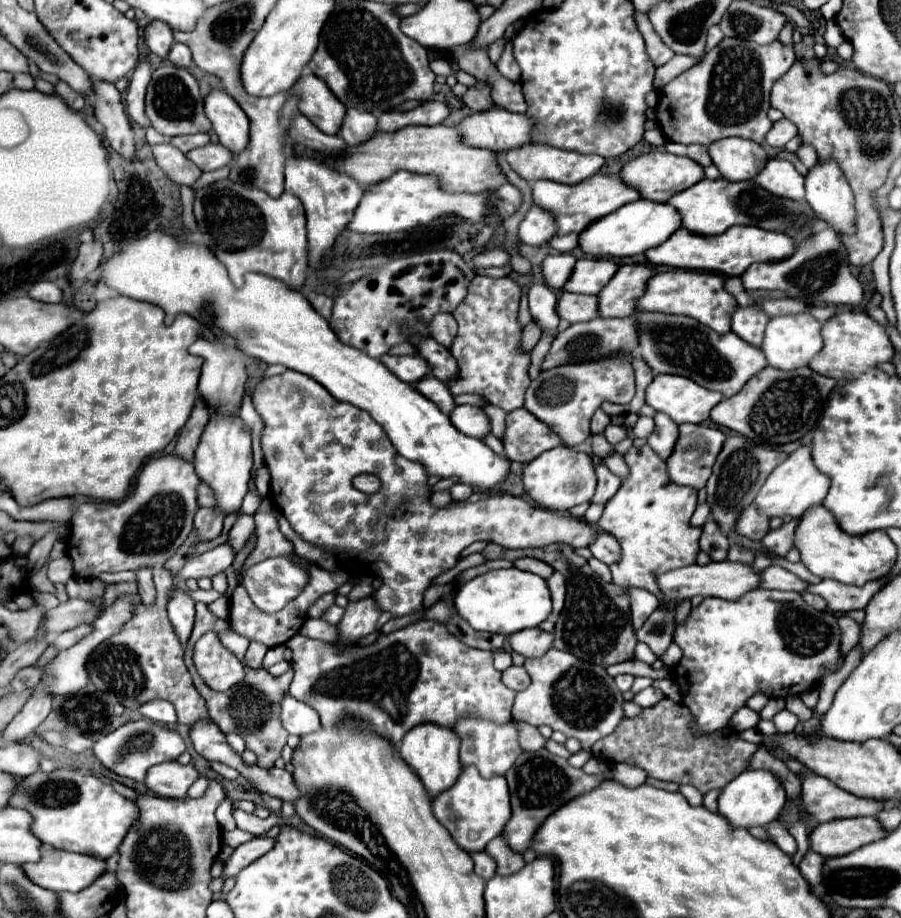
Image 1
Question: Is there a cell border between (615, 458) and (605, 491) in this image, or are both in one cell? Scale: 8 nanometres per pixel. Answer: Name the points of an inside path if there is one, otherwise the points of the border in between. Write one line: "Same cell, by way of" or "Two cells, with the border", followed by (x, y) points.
Two cells, with the border (603, 462), (605, 466), (607, 466), (607, 468), (609, 468), (609, 470), (613, 474), (615, 474), (615, 476), (619, 476), (619, 478), (623, 480)

